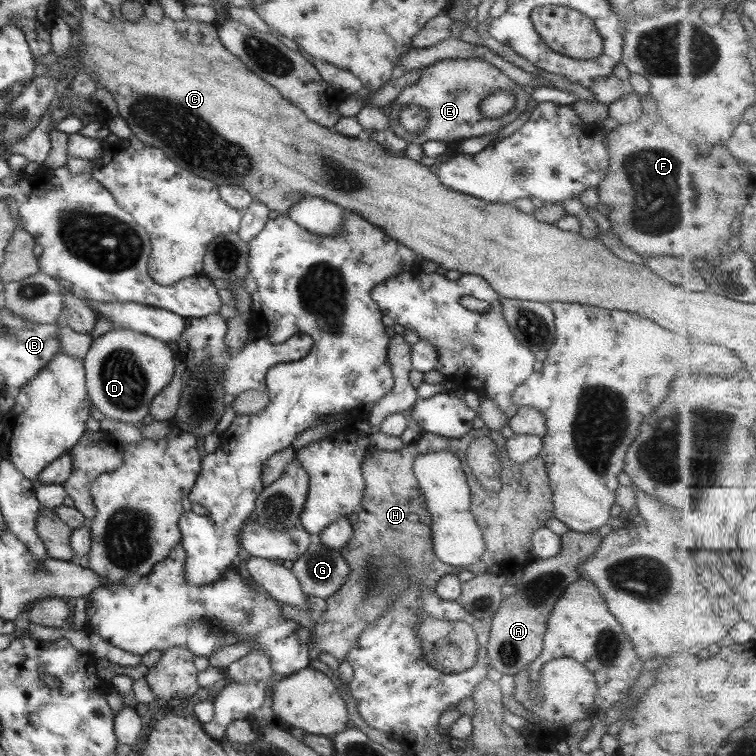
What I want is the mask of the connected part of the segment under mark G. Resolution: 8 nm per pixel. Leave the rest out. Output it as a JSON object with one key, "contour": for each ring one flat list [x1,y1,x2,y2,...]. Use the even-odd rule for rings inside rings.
{"contour":[[311,535,309,538,309,547,307,550,293,561,291,574,299,581,301,590,306,596,317,596,317,598,329,598,345,582,349,567,340,556,340,552,327,549,321,545,317,535]]}

